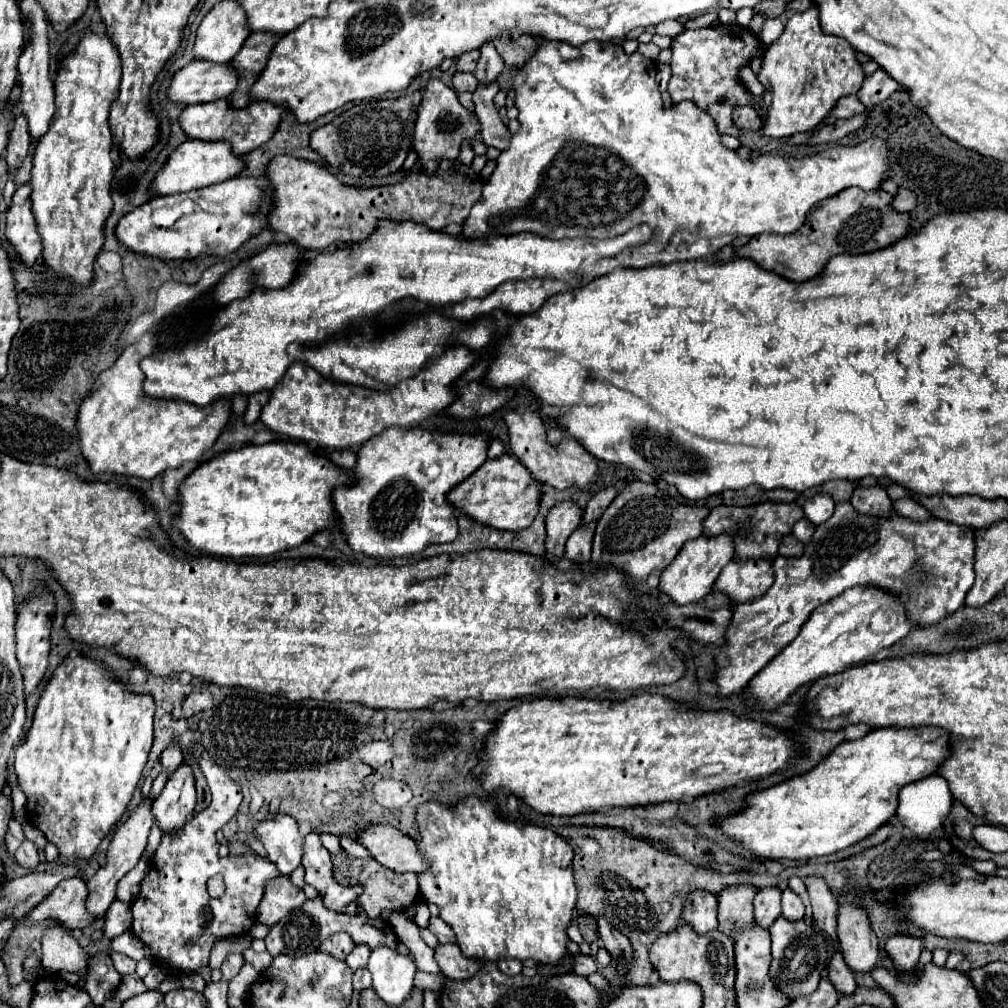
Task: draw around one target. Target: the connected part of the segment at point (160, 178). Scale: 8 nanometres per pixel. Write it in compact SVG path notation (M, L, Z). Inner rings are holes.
M188 139L184 141L168 159L168 163L158 171L152 191L154 195L166 195L166 193L184 193L196 187L206 187L212 183L222 183L230 177L240 175L244 169L244 157L238 157L232 153L232 145L228 141L198 141Z

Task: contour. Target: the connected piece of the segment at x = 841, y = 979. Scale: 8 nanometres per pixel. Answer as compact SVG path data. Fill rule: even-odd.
M834 953L830 967L828 967L828 977L832 981L832 985L842 993L842 995L852 995L856 991L856 979L854 973L850 971L850 967L846 967L844 959L840 953Z

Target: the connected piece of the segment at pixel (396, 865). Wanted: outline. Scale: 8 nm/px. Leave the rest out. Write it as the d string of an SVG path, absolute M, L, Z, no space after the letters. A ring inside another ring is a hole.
M368 825L358 831L358 843L364 845L372 857L396 871L396 873L422 873L426 869L426 861L418 855L414 841L390 825Z

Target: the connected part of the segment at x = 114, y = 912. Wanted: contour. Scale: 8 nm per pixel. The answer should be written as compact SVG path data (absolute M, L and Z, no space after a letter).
M114 899L114 903L108 907L104 915L104 935L114 939L130 929L132 915L130 915L130 903L124 903L120 899Z

